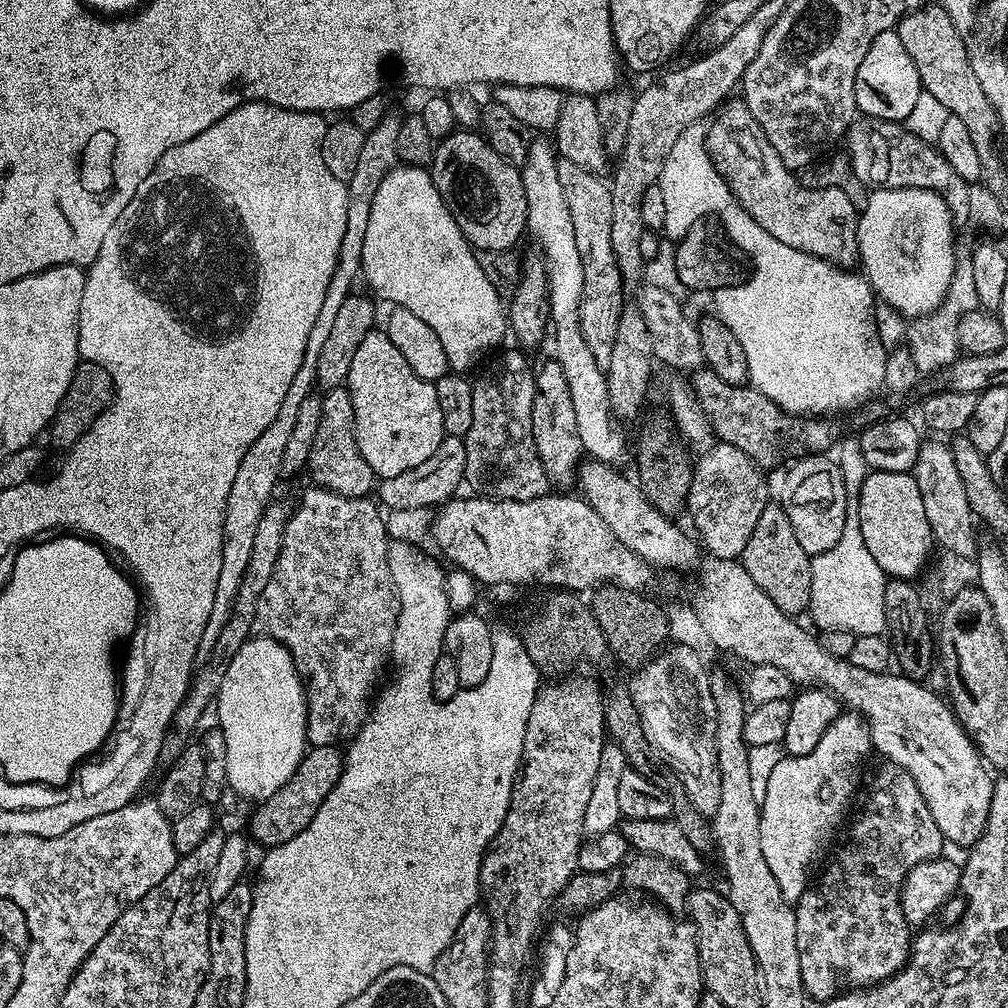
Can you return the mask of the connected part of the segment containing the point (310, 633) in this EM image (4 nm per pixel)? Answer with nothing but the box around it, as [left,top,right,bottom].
[256,486,400,748]

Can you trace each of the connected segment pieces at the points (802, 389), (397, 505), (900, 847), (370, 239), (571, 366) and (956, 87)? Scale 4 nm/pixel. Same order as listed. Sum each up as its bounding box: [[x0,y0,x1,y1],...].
[[659,123,889,418],[376,435,466,511],[795,776,934,1002],[360,166,509,372],[520,139,626,464],[898,2,1000,158]]

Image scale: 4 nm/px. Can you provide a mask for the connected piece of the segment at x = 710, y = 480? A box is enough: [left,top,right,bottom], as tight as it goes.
[686,442,770,560]

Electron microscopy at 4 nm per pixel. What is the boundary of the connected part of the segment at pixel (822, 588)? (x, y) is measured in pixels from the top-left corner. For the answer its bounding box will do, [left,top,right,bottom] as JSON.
[810,446,885,632]

